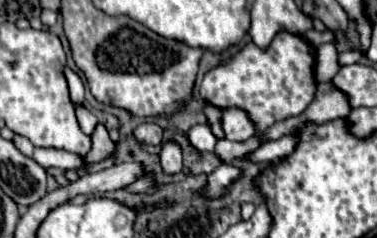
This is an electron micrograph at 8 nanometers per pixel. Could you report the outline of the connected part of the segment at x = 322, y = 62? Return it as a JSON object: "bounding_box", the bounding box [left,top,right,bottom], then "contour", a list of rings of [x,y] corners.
{"bounding_box":[315,43,340,83],"contour":[[[324,43],[317,49],[317,67],[315,67],[315,81],[323,83],[331,81],[340,69],[338,52],[334,44]]]}

